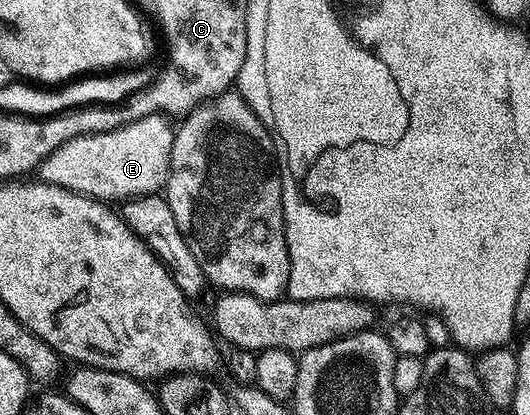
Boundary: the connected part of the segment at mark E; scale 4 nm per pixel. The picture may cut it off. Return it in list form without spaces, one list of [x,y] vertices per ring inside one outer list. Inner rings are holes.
[[[165,114],[149,115],[111,131],[76,137],[64,145],[60,145],[60,149],[52,152],[37,167],[37,178],[41,182],[51,183],[81,195],[89,195],[91,199],[103,201],[114,201],[110,199],[127,201],[137,196],[153,195],[161,192],[165,188],[166,178],[170,174],[170,158],[172,157],[172,145],[174,144],[175,128],[172,123],[170,127],[169,122],[171,120]]]

